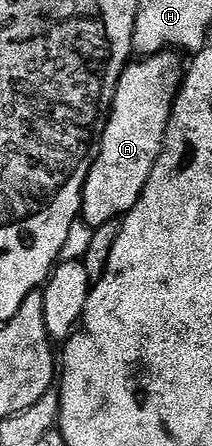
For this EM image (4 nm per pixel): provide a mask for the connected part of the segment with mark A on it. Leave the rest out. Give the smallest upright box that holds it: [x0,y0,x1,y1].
[82,50,184,229]

